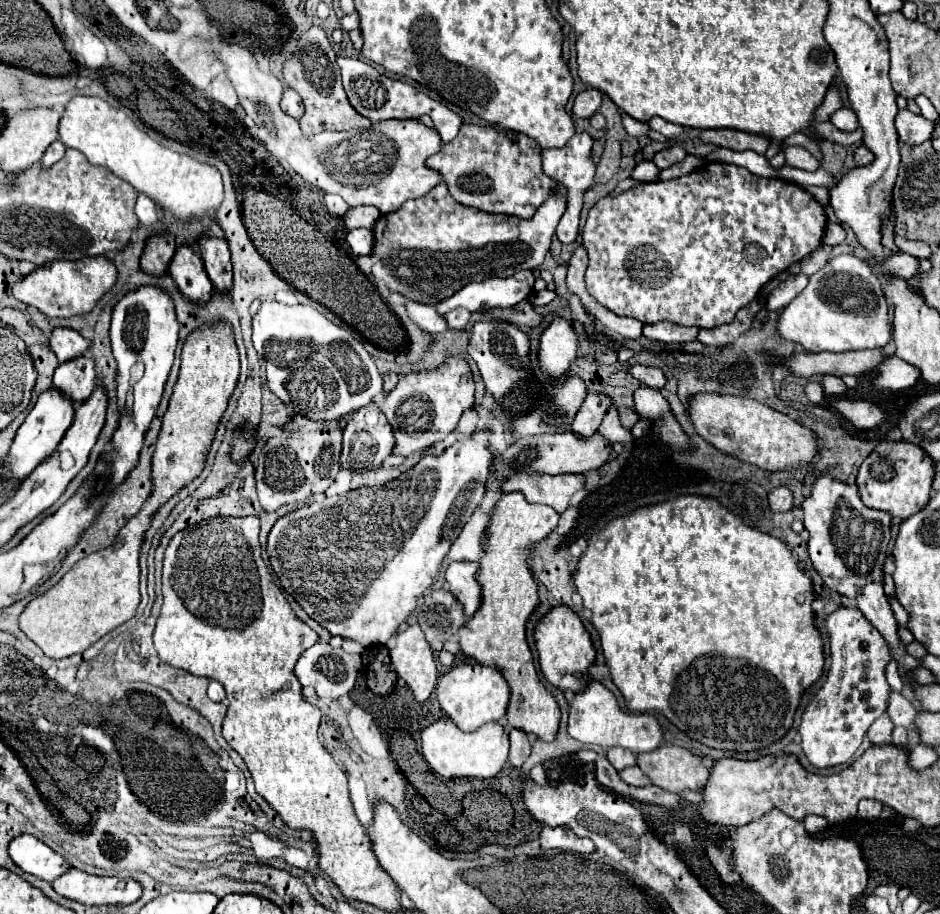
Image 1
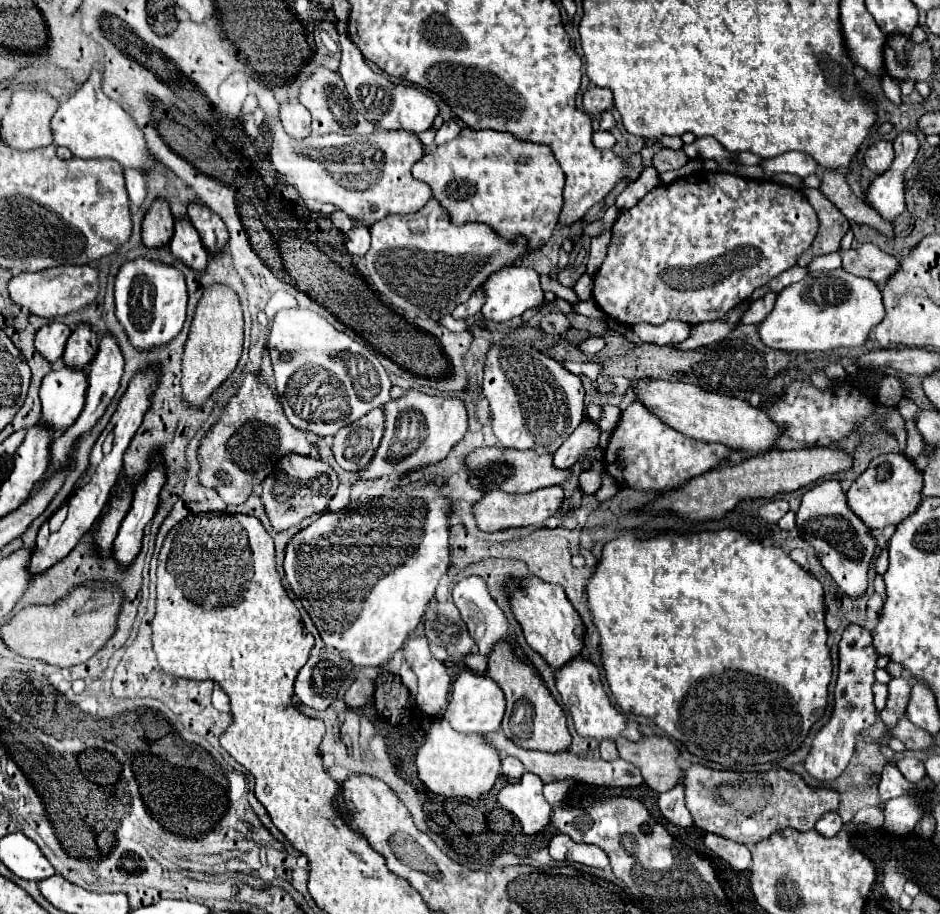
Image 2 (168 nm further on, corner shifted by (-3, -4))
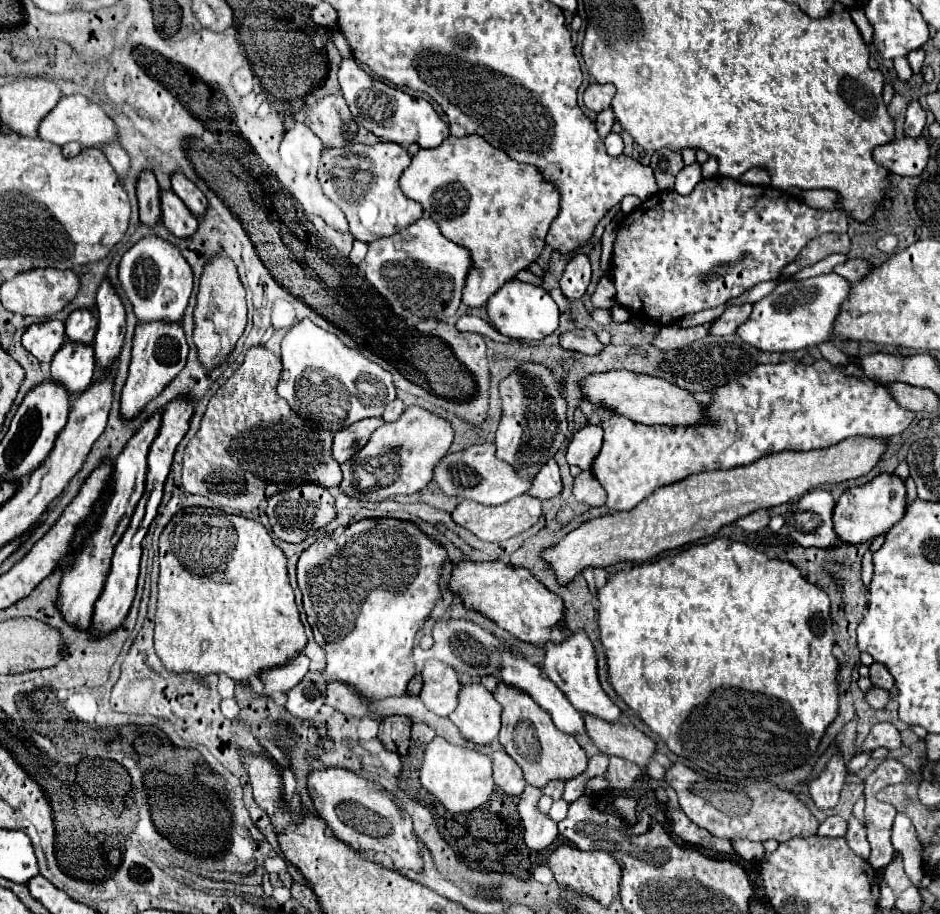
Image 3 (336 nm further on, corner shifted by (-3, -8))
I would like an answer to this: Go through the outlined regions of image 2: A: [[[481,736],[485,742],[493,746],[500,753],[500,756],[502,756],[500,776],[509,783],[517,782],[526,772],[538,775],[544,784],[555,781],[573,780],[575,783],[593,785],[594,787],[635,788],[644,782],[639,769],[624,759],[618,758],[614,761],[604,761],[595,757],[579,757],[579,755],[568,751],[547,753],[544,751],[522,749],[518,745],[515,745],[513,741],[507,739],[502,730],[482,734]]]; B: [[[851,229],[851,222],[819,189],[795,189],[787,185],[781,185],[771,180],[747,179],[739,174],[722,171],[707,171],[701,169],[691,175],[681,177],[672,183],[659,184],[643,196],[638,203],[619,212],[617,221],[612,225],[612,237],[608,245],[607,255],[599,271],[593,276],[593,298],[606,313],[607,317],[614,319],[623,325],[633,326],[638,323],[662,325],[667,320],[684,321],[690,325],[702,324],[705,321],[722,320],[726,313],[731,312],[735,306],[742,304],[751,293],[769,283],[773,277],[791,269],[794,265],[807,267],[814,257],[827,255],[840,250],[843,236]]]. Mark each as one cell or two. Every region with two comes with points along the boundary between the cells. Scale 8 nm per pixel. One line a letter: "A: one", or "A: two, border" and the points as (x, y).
A: two, border (502, 756), (514, 756), (526, 771)
B: two, border (803, 189), (802, 193), (816, 213), (819, 226), (812, 242), (798, 257), (796, 264)

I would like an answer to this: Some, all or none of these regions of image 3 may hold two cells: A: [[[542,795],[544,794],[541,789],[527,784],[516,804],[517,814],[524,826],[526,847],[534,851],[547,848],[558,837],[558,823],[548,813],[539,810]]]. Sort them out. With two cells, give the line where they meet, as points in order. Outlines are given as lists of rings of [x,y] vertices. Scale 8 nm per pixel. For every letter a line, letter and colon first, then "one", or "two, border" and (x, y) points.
A: one

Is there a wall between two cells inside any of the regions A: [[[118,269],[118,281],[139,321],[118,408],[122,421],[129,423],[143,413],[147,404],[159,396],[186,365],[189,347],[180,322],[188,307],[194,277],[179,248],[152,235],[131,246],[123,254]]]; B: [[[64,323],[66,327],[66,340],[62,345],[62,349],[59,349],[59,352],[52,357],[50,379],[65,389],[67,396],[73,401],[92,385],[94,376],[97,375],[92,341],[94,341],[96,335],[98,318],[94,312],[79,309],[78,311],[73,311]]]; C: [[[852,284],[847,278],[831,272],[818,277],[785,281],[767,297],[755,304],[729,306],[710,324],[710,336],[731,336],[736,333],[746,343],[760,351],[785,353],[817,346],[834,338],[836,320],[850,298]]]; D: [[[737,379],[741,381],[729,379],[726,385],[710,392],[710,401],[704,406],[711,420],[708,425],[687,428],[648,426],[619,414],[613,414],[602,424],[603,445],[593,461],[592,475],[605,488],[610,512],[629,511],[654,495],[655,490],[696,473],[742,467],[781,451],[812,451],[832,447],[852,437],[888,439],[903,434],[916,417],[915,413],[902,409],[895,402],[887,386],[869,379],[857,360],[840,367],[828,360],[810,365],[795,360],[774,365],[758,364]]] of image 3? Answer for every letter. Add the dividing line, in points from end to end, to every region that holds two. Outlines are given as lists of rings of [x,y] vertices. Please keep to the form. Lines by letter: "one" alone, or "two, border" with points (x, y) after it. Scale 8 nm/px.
A: two, border (180, 323), (155, 321), (153, 323), (139, 324)
B: two, border (66, 340), (79, 342), (91, 344)
C: two, border (752, 304), (750, 315), (736, 329), (736, 332)
D: one

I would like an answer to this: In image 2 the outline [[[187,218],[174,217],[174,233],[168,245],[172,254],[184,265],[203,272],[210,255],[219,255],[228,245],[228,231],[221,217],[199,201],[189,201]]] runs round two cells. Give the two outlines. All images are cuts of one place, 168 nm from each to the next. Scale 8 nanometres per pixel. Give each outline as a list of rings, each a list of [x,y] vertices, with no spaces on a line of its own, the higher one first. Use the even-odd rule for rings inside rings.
[[[189,201],[187,218],[201,236],[203,246],[211,255],[219,255],[228,245],[228,231],[221,217],[204,203]]]
[[[174,217],[174,233],[168,245],[172,254],[189,268],[200,272],[207,268],[211,254],[204,248],[201,236],[188,219]]]

